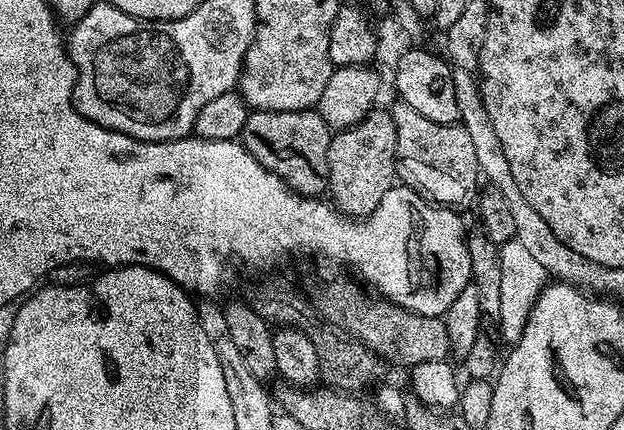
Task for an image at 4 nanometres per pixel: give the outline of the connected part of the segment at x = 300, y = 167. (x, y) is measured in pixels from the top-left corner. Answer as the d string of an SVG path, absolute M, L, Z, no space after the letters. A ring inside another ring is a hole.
M256 109L247 116L240 144L290 190L301 197L321 198L330 188L328 147L331 136L332 130L314 109L302 109L299 113Z

